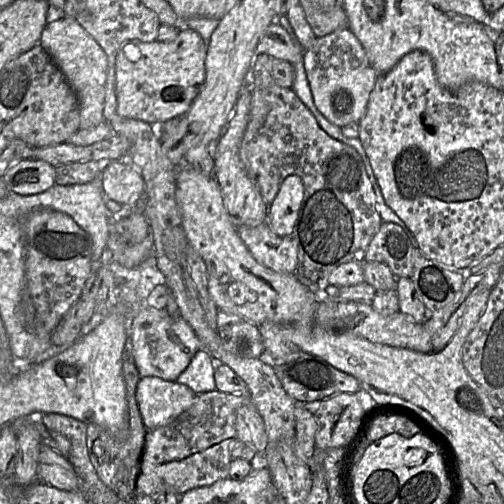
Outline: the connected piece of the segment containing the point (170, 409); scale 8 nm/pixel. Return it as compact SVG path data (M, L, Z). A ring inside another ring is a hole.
M141 377L136 399L147 431L164 426L187 410L196 394L186 385L157 377Z

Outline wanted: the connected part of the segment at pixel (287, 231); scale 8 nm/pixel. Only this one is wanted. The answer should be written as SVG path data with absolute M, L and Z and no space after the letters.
M290 175L280 185L279 191L268 206L266 223L278 237L291 236L298 218L304 195L300 177Z

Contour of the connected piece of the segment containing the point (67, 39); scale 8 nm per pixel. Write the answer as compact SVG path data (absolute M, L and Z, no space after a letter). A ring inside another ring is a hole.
M63 16L50 21L41 33L40 44L50 54L76 94L80 109L80 129L90 129L104 119L107 56L75 18Z

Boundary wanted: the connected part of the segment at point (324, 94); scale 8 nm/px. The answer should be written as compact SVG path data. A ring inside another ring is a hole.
M342 29L316 37L314 43L304 50L302 60L314 104L320 113L340 128L360 122L378 74L354 34L349 29Z

